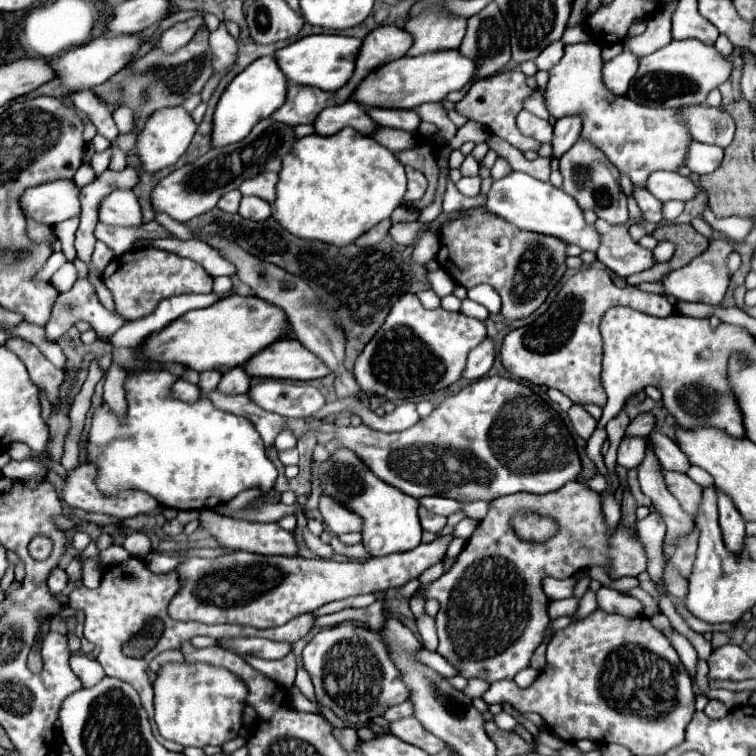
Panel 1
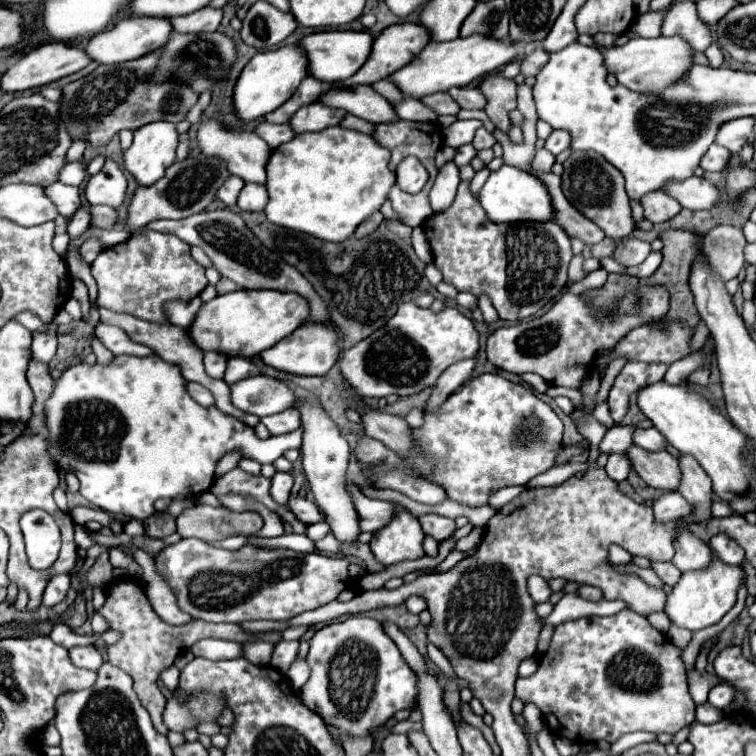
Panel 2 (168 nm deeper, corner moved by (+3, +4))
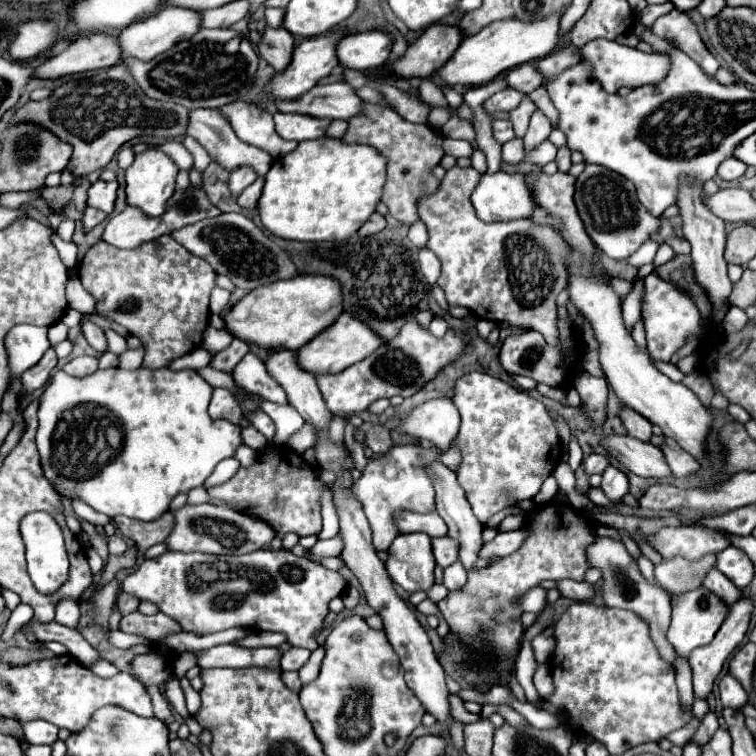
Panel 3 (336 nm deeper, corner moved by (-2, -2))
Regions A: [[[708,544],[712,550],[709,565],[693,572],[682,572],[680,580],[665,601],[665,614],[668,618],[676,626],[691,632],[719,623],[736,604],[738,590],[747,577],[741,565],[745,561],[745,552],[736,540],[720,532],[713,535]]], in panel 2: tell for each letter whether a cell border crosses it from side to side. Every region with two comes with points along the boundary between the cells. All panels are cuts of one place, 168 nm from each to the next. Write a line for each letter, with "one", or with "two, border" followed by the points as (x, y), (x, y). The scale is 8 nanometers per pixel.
A: two, border (713, 551), (719, 559), (726, 563), (740, 565)

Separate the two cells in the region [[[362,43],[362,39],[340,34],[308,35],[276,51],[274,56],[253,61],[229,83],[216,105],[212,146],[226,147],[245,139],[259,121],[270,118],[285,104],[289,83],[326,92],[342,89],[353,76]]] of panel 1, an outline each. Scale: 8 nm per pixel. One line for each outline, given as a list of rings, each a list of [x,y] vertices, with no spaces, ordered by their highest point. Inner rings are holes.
[[[340,34],[308,35],[276,51],[274,56],[289,83],[332,92],[342,89],[350,81],[362,43],[362,39]]]
[[[275,56],[259,57],[241,71],[222,93],[213,117],[212,146],[226,147],[247,137],[262,119],[270,118],[287,99],[288,79]]]

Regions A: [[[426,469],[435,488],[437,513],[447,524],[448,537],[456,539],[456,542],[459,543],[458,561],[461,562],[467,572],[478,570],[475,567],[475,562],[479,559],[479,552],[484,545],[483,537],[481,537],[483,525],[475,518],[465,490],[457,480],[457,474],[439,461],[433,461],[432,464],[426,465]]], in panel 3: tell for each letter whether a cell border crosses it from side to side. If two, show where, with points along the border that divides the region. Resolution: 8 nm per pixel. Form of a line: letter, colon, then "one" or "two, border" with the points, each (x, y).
A: one

